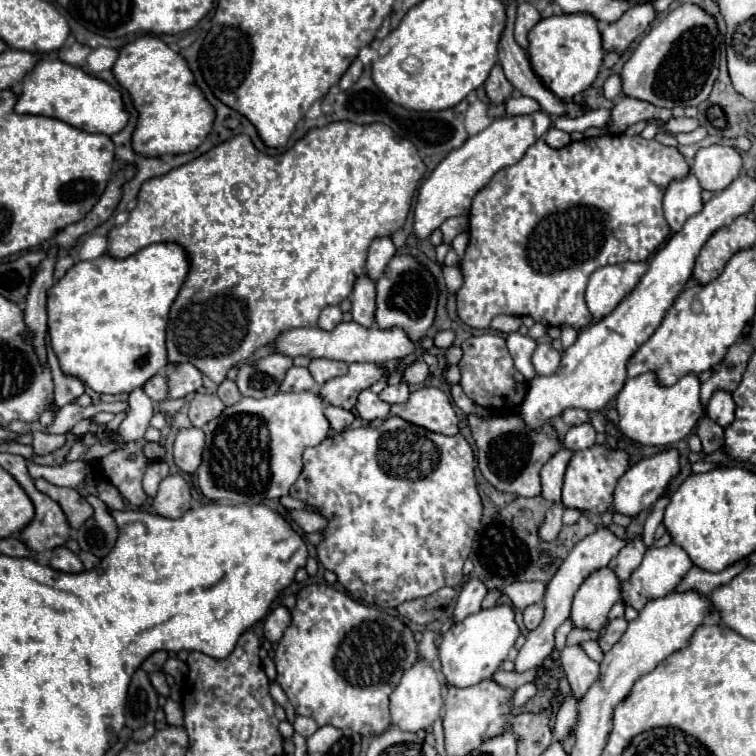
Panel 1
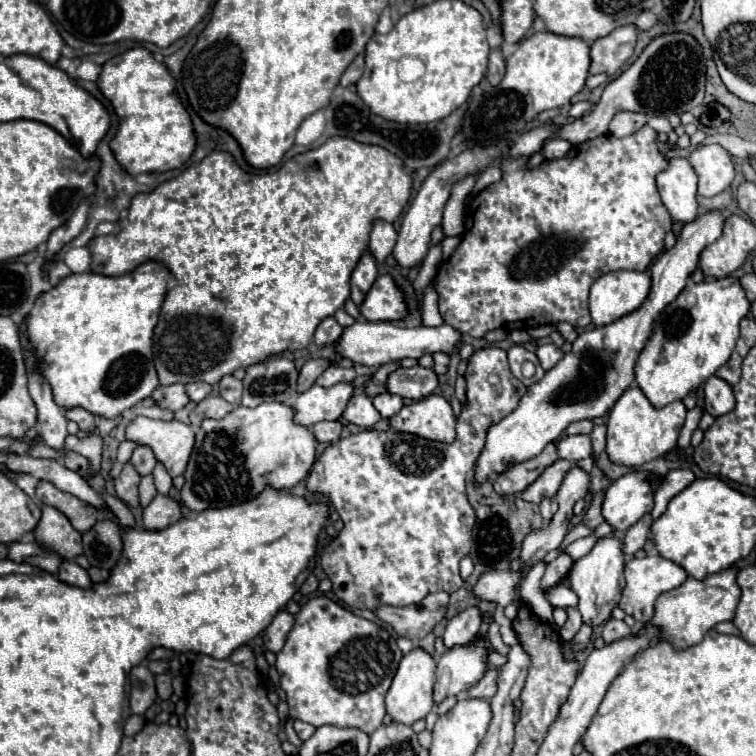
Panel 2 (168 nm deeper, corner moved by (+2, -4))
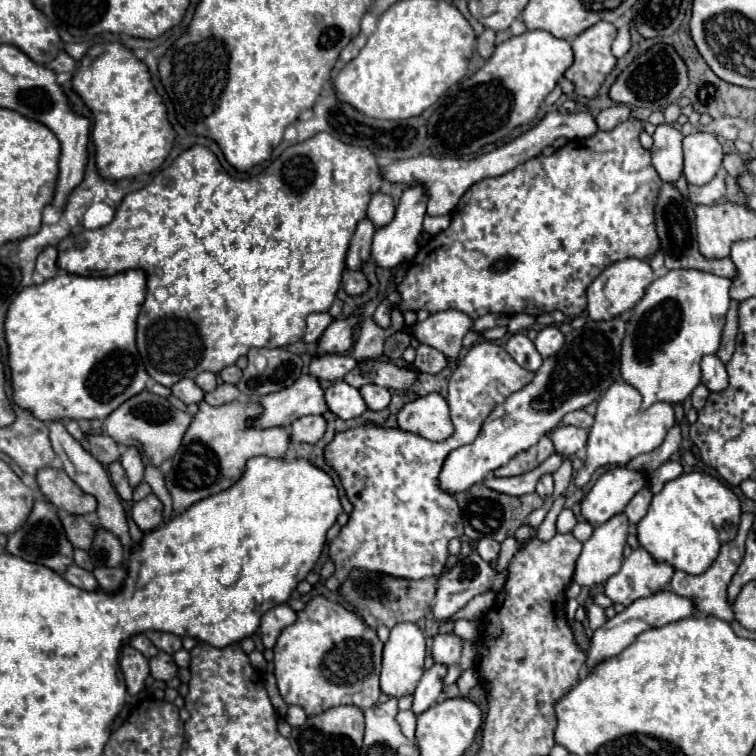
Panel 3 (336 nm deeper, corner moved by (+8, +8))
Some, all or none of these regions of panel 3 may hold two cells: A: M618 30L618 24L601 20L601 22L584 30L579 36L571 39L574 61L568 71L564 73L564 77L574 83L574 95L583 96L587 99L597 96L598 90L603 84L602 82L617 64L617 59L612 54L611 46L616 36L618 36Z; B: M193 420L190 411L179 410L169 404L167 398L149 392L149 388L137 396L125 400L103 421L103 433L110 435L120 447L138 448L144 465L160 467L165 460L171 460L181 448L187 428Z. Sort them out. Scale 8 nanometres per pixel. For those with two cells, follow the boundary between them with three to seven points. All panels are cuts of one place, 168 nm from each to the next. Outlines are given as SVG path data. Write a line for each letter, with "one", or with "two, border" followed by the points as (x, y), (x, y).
A: one
B: one

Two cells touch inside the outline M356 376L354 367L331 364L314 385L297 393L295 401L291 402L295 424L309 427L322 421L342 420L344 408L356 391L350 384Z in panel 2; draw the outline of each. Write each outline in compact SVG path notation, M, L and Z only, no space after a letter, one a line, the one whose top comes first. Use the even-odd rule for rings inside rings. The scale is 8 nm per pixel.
M331 364L316 380L318 386L330 388L338 383L350 383L356 378L354 367L342 368L342 366Z
M338 383L330 388L314 384L306 391L297 393L291 402L294 422L299 426L312 426L322 421L342 420L342 413L355 389L350 383Z

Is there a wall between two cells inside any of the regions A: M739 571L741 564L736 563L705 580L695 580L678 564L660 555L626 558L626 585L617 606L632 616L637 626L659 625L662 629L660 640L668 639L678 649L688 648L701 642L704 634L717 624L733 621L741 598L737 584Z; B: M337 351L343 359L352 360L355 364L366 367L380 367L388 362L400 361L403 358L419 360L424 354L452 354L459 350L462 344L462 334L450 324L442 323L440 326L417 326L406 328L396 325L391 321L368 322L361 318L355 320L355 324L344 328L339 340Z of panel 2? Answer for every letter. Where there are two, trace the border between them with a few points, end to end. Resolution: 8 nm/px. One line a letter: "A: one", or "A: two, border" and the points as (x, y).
A: two, border (688, 578), (676, 587), (664, 591), (656, 599), (653, 615), (647, 623)
B: one

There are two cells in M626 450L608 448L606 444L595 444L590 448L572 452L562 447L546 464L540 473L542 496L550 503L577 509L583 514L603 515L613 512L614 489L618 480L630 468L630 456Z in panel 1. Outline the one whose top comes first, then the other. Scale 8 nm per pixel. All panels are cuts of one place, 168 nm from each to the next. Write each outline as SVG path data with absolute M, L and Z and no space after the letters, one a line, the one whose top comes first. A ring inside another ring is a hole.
M605 443L573 452L563 480L561 505L577 509L588 516L603 515L605 512L614 513L614 489L620 477L630 468L628 455L626 450L608 448Z
M562 447L542 467L540 473L542 496L550 504L561 505L563 480L572 454L572 450Z

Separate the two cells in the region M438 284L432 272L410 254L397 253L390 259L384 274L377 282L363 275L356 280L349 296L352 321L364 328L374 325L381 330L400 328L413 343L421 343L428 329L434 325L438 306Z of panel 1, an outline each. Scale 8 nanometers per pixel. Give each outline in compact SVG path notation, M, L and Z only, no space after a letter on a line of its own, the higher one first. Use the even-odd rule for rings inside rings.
M397 253L390 259L376 285L376 322L381 330L400 328L413 343L421 343L428 329L434 325L438 306L438 284L432 272L410 254Z
M368 276L356 280L352 294L349 296L352 309L352 321L364 328L372 328L376 322L376 285Z

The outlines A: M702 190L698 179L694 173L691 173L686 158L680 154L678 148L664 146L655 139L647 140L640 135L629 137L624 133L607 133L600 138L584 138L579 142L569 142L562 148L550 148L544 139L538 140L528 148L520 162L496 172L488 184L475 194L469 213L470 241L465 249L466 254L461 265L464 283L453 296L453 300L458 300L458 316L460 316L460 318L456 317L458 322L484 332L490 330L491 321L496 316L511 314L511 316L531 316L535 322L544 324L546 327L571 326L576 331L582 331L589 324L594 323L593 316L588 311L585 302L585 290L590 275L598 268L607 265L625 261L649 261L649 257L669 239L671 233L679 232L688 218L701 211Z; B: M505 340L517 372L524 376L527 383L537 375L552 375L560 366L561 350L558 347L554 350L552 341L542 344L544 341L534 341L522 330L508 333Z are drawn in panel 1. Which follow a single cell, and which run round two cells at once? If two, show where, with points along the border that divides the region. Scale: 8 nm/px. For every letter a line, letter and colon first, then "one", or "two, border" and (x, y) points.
A: two, border (691, 173), (680, 179), (675, 179), (663, 193), (662, 213), (671, 232)
B: two, border (538, 341), (530, 358), (530, 363), (537, 374)

